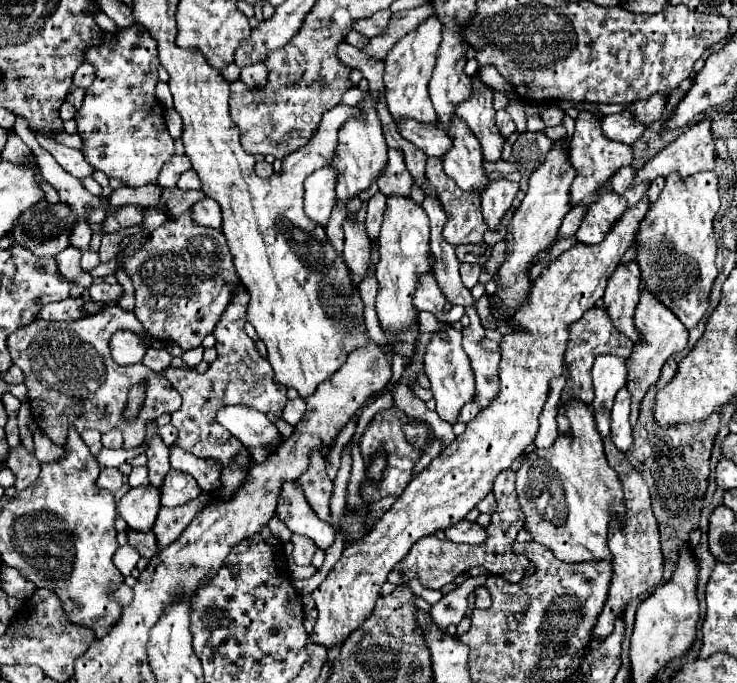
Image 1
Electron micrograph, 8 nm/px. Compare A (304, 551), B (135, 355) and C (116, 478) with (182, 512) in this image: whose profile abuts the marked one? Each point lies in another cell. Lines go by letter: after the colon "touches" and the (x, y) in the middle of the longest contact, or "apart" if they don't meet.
A: apart
B: apart
C: apart

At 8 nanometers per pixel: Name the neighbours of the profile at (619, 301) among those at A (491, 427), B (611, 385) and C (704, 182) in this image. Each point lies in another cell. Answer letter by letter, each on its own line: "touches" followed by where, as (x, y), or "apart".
A: touches (608, 279)
B: apart
C: touches (640, 271)

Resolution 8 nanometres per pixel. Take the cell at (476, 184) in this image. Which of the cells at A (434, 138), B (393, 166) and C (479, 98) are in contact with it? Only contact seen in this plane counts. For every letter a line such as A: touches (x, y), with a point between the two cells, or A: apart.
A: touches (451, 141)
B: apart
C: touches (472, 134)

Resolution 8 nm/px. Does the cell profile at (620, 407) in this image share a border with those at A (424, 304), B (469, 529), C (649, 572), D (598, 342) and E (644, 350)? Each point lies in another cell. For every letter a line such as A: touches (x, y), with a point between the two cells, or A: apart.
A: apart
B: apart
C: touches (610, 434)
D: apart
E: touches (629, 404)

